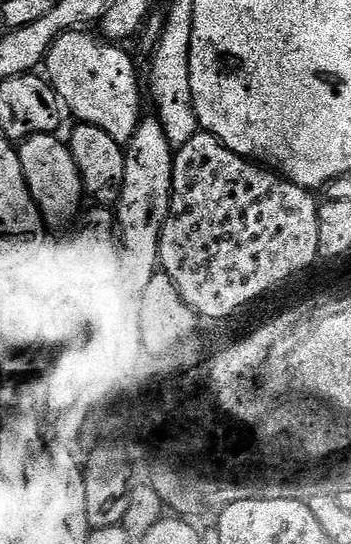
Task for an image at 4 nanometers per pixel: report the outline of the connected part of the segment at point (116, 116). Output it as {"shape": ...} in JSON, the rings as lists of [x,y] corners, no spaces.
{"shape":[[[80,26],[68,28],[61,32],[48,47],[46,75],[56,87],[56,93],[66,105],[67,111],[69,108],[70,111],[76,112],[76,118],[79,121],[98,124],[105,128],[114,139],[127,142],[131,140],[132,133],[141,122],[140,107],[144,104],[143,98],[140,97],[140,76],[136,73],[136,64],[126,49],[116,45],[119,43],[103,35],[100,37],[92,32],[83,32],[82,29],[83,27]]]}

